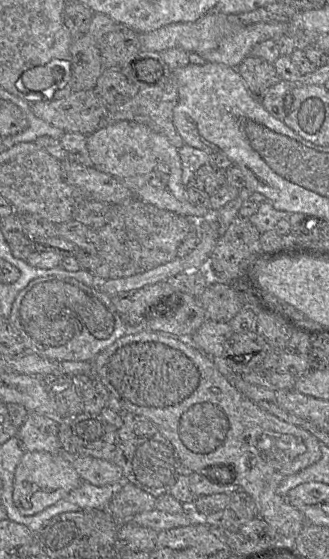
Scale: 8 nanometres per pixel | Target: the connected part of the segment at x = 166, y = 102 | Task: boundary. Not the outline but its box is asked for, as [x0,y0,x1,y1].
[108,72,184,149]

